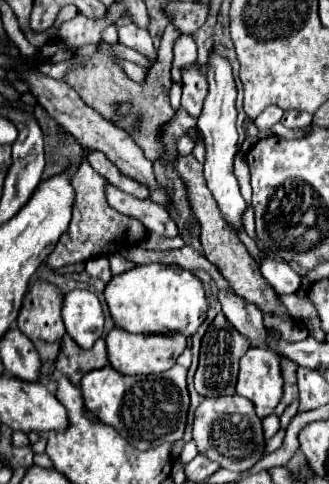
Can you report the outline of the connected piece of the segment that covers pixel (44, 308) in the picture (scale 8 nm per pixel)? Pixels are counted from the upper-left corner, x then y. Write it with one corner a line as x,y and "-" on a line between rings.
36,280
30,286
30,290
26,292
20,316
16,320
18,328
32,340
32,344
36,346
36,350
38,350
38,354
42,358
40,382
46,382
54,374
54,370
56,370
56,356
58,356
58,350
60,350
60,340
66,334
64,322
60,318
60,306
62,306
62,294
60,294
60,290
56,286
52,286
52,284
48,284
48,282

